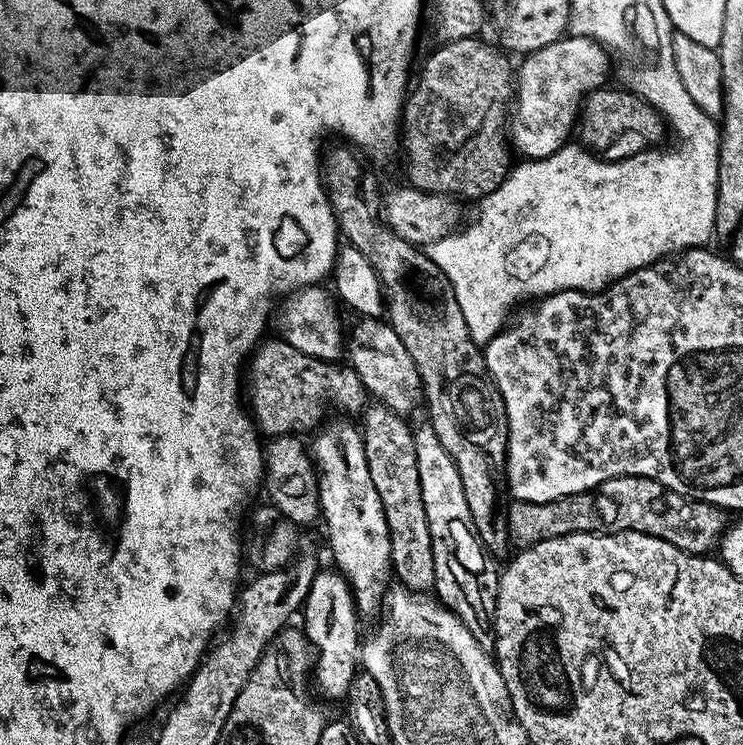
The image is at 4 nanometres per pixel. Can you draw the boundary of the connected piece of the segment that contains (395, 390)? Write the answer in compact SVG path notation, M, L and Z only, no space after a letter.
M360 318L350 328L346 340L347 363L364 383L364 391L373 401L385 404L390 410L401 414L408 411L422 400L422 385L418 366L410 358L410 350L402 346L402 338L394 334L391 324L384 318Z

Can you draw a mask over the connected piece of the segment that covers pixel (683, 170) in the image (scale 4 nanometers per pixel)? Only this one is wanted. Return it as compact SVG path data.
M656 16L656 28L652 28L652 24L648 24L648 28L636 28L636 36L632 36L632 44L624 44L624 52L628 52L628 56L632 56L632 64L624 64L624 76L628 76L628 80L632 80L632 84L636 84L636 88L640 88L641 98L664 117L665 125L670 129L671 135L673 132L680 139L673 148L661 147L659 150L639 152L637 156L631 156L625 160L602 160L592 154L568 156L569 149L562 147L546 157L545 160L525 159L520 162L524 164L517 163L509 171L507 178L498 186L498 190L494 190L479 201L477 208L480 209L477 210L476 217L468 225L464 224L459 230L449 233L446 237L438 238L437 241L427 246L428 256L440 267L442 274L446 274L448 284L458 298L458 306L462 306L462 318L466 318L470 338L475 344L483 346L490 343L502 331L502 326L509 323L508 311L512 307L515 309L521 302L528 302L541 296L550 296L553 292L595 292L608 287L614 280L621 280L627 272L644 268L647 264L653 264L658 259L679 254L689 248L705 247L709 243L707 240L713 239L716 231L714 206L716 205L720 130L713 117L707 116L702 110L698 110L698 106L694 106L694 98L690 98L690 94L686 94L686 86L682 86L682 78L678 78L678 70L674 66L674 50L672 49L673 35L674 29L670 18Z

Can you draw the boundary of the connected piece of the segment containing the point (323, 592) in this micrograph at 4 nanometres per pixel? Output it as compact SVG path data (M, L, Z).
M317 571L304 599L302 631L308 643L314 649L314 688L328 700L344 700L348 689L357 679L358 649L362 643L360 624L356 610L356 600L352 596L352 587L339 571Z

